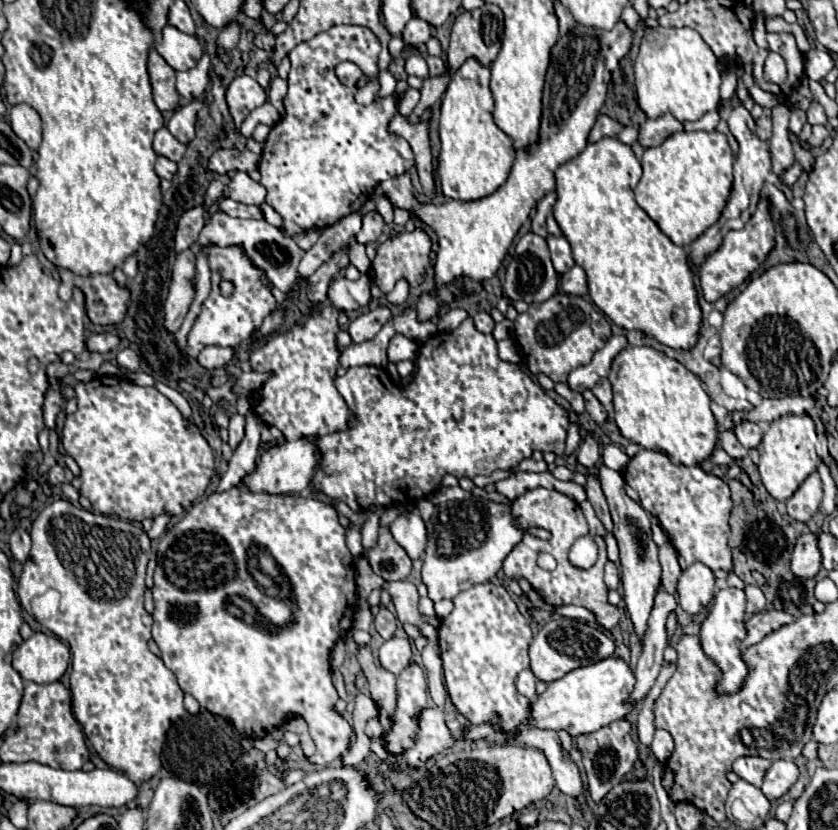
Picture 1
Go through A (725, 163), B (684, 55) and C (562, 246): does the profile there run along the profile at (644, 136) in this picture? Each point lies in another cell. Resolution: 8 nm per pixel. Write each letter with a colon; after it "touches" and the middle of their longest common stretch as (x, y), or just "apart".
A: touches (664, 139)
B: touches (666, 113)
C: apart

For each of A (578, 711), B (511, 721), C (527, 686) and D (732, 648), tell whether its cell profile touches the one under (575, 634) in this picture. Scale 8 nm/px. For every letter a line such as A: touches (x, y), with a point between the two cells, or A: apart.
A: touches (579, 667)
B: touches (527, 650)
C: touches (533, 673)
D: apart

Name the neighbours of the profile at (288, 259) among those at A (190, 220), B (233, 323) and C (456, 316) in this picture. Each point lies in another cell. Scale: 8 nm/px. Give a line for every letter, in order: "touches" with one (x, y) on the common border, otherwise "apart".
A: touches (200, 233)
B: touches (243, 253)
C: apart

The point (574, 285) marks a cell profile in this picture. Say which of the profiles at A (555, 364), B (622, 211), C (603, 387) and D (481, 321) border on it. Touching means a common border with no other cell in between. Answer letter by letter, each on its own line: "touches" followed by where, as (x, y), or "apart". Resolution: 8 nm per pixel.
A: touches (572, 295)
B: touches (586, 278)
C: apart
D: apart

